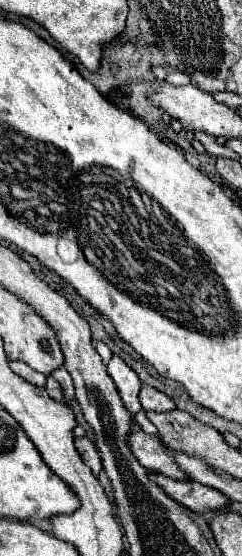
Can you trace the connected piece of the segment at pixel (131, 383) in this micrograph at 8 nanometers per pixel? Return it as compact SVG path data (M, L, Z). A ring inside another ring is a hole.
M112 356L112 360L108 362L108 374L112 376L112 380L116 382L118 386L118 392L124 400L124 406L136 414L142 410L140 406L140 400L138 400L138 392L142 388L142 382L138 378L138 374L120 358L120 356Z

